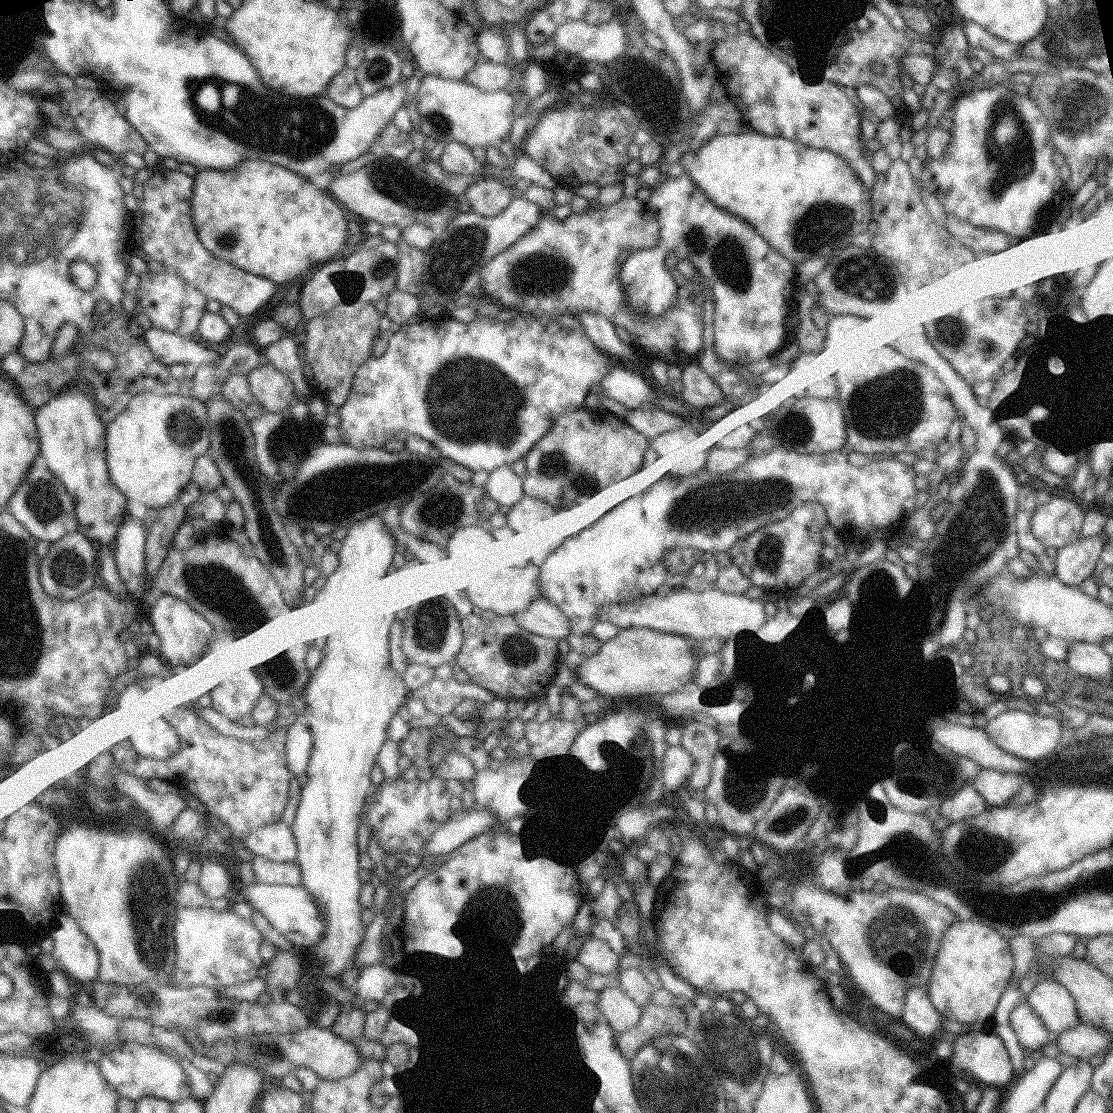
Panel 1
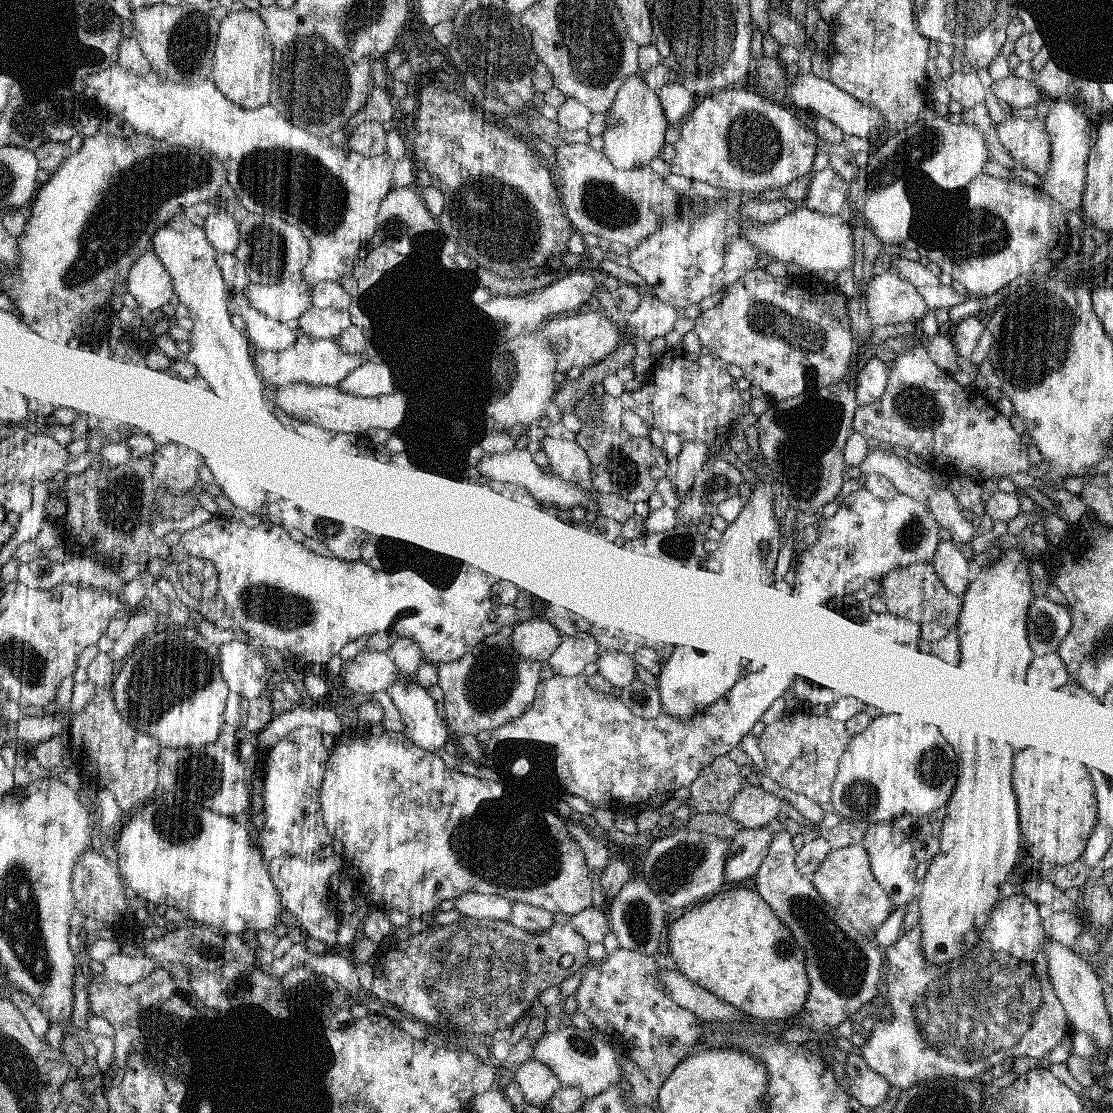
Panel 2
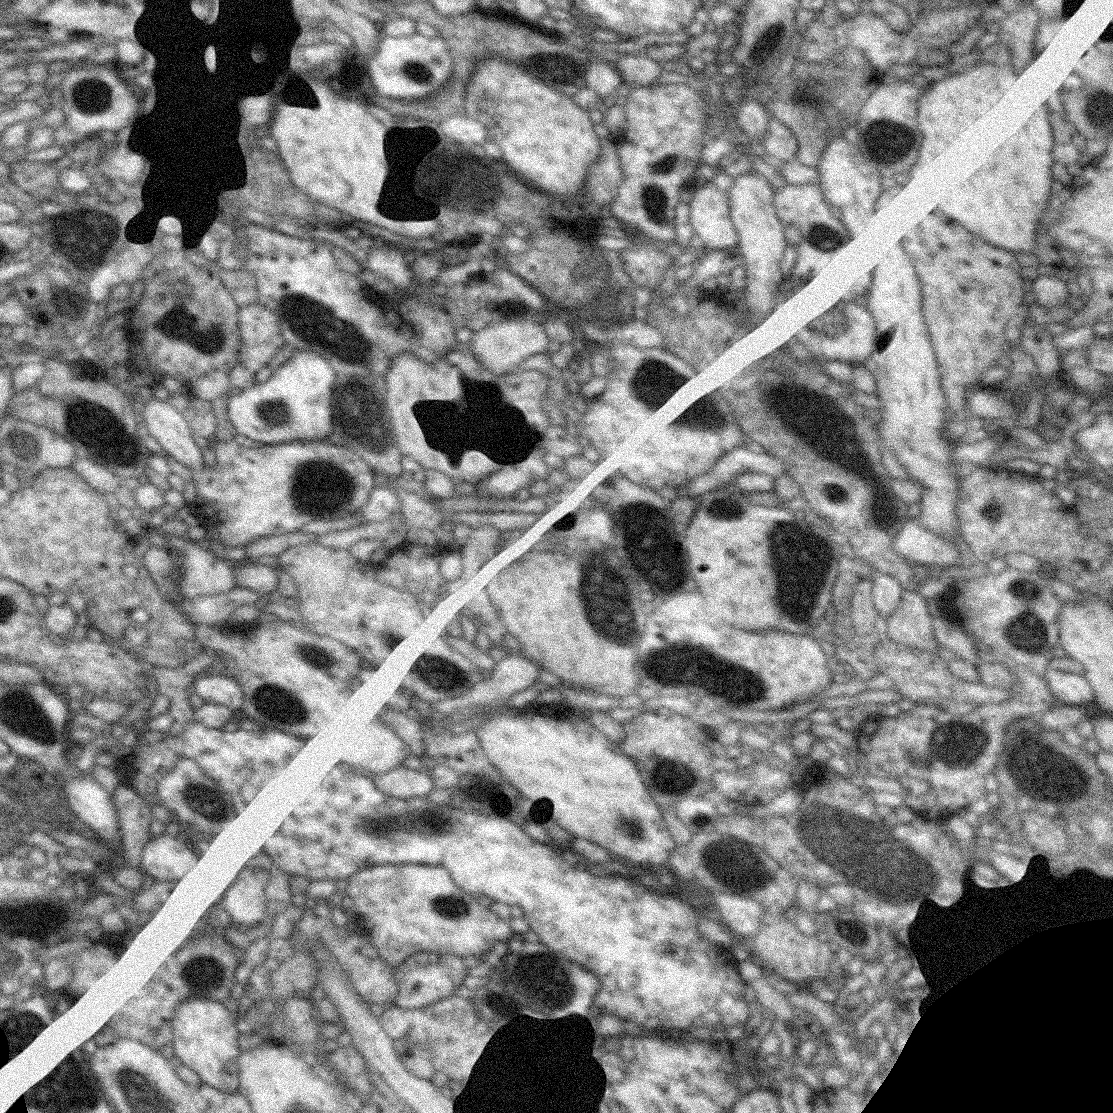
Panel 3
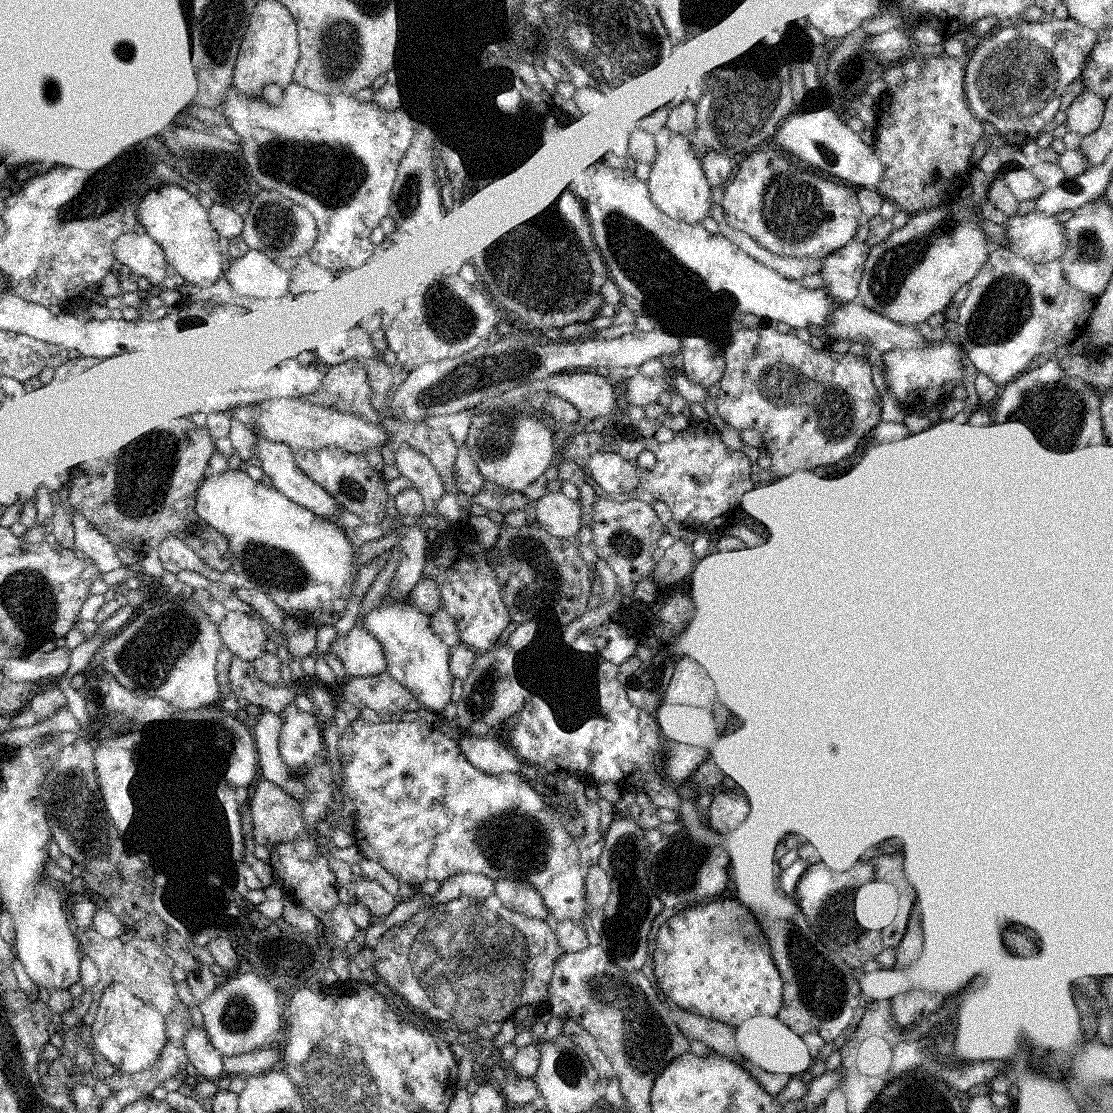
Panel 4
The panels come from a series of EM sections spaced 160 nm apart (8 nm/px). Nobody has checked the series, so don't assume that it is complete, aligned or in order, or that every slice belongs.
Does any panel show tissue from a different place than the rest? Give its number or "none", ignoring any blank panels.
3

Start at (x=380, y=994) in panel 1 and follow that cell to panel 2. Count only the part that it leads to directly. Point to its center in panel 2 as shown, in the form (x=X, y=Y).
(x=829, y=191)

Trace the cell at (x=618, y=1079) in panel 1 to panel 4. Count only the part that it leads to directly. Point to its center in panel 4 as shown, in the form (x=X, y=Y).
(x=678, y=182)

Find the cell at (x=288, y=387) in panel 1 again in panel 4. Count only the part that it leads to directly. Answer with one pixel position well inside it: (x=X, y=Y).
(x=728, y=813)

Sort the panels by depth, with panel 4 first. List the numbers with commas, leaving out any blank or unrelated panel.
4, 2, 1

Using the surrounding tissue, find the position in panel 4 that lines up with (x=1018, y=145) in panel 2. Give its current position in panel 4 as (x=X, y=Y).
(x=1059, y=228)

